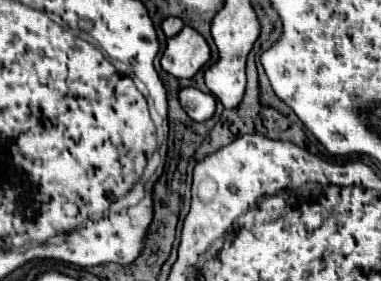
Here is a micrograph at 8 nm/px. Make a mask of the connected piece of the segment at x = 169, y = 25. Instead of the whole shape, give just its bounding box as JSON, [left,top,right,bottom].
[161,18,185,38]

